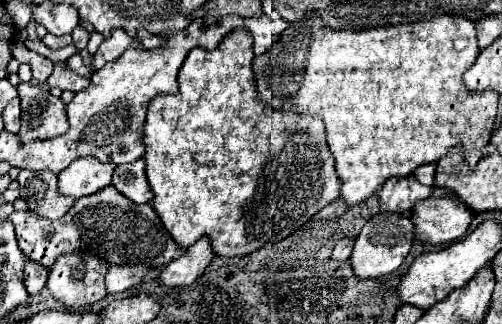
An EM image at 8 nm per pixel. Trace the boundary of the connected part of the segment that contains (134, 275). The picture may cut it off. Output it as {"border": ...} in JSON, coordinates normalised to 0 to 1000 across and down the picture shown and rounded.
{"border":[[[239,818],[231,830],[219,830],[211,849],[211,898],[215,904],[255,898],[259,886],[275,880],[291,843],[295,830],[279,830],[271,818]]]}

